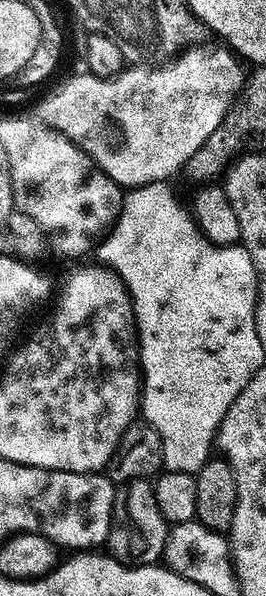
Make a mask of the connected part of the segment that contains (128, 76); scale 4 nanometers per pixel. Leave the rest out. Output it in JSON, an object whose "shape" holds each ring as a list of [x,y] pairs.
{"shape":[[[194,44],[160,64],[133,64],[113,78],[76,74],[37,106],[36,121],[71,139],[122,188],[180,175],[245,88],[242,59],[224,44]]]}

